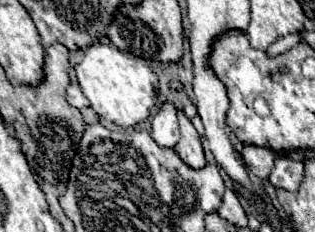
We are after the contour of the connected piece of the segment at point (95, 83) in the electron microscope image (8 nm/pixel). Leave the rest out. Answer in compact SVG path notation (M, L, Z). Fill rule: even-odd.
M95 43L85 51L85 57L75 67L75 71L85 97L91 101L91 107L99 113L99 117L105 117L107 121L127 129L143 123L151 115L159 81L142 58L127 51L119 51L113 45Z

